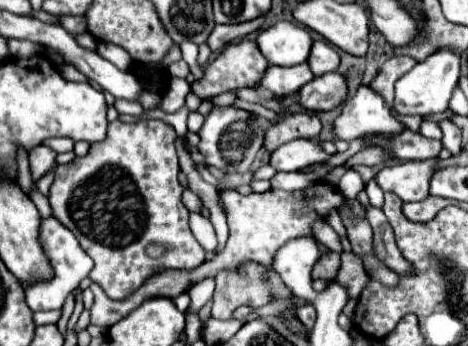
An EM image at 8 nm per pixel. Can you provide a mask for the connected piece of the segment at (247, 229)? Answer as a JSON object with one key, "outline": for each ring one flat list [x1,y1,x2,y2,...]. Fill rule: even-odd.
{"outline":[[321,182,315,184,307,190,297,190,297,192,283,192,283,190,267,190,263,194,249,194,243,196,237,190,223,190,221,192,221,200,227,206,227,224,229,224,229,240,227,246,221,254,217,254,215,258,207,260,205,264,201,264,199,268,191,270,191,272,181,272,181,270,165,270,161,274,151,276,137,292,133,292,133,296,125,298,125,300,111,300,103,294,101,286,91,284,91,292,95,296,93,306,91,306,91,324,97,326,113,326,115,322,119,322,121,318,125,318,131,310,135,310,139,304,143,304,149,298,175,298,181,292,185,292,185,288,189,286,189,282,199,282,207,276,215,276,221,268,235,268,237,264,245,262,245,260,255,260,261,262,265,266,269,266,269,282,271,282,271,290,275,298,287,298,291,296,291,290,281,282,281,278,275,274,275,270,271,268,271,256,277,252,277,248,281,248,289,238,297,238,297,236,313,236,311,232,311,224,319,218,325,218,325,214,329,214,331,210,339,210,345,204,351,204,351,210,355,216,365,216,365,208,357,202,357,200,347,200,343,194,339,194,337,188]]}

